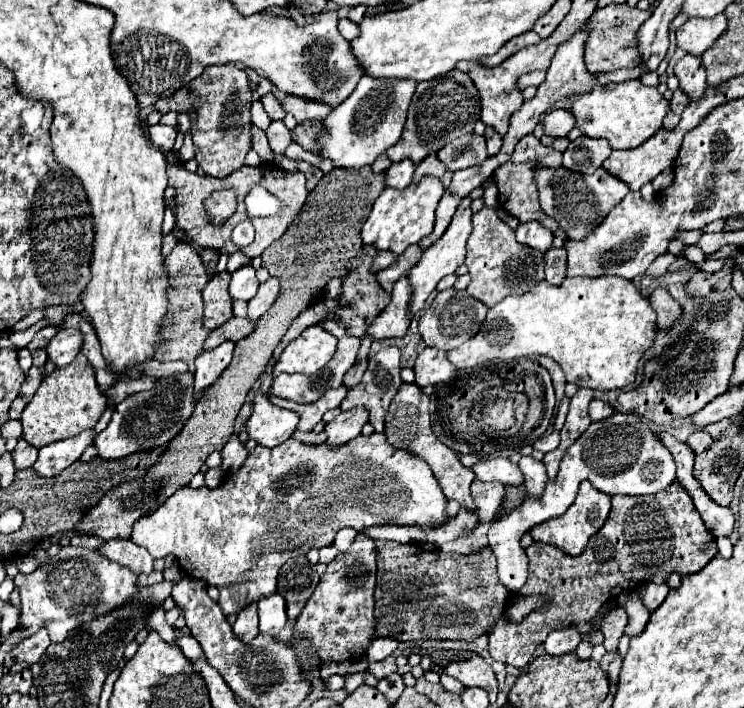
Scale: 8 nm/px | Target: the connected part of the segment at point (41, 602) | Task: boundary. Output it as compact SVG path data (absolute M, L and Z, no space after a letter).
M64 546L58 556L50 558L32 574L16 574L16 588L22 598L20 624L26 634L46 628L52 642L64 640L74 622L84 618L98 618L122 604L126 604L138 590L136 574L128 568L102 558L92 548Z

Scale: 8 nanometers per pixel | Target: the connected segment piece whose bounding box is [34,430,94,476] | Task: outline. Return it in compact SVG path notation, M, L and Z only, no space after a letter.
M86 430L86 432L80 432L76 438L48 444L46 448L40 450L34 470L42 476L60 474L64 468L68 468L72 462L80 458L80 454L92 444L92 440L94 440L94 430Z

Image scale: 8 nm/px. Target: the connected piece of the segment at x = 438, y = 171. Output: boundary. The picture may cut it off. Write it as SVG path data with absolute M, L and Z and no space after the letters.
M430 154L426 156L426 160L422 160L418 166L416 166L416 172L414 172L414 182L418 182L422 176L430 174L430 176L438 176L442 178L442 174L446 172L446 166L438 160L436 154Z

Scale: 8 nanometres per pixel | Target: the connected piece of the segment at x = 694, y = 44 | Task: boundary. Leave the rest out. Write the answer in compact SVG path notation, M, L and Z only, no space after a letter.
M718 14L714 18L692 18L676 30L676 46L686 54L700 56L714 40L726 30L726 16Z

